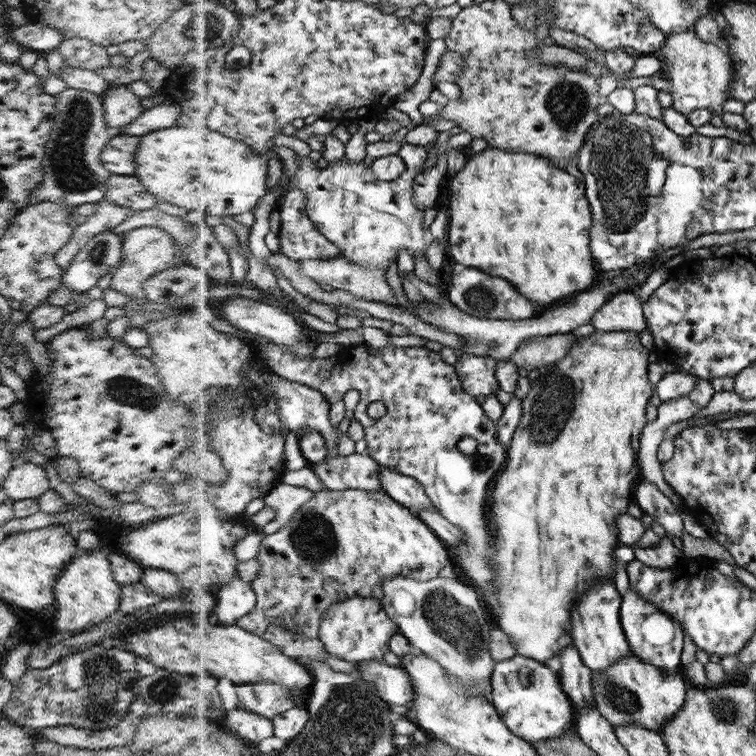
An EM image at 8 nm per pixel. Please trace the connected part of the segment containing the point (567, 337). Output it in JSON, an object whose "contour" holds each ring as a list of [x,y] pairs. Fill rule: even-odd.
{"contour":[[[572,332],[538,336],[520,345],[509,361],[528,371],[550,367],[566,356],[576,340],[577,337]]]}

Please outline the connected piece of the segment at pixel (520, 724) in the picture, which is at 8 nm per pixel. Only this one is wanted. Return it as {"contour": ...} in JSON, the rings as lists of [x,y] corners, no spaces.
{"contour":[[[517,654],[496,663],[491,684],[491,702],[516,736],[534,743],[576,732],[576,704],[561,687],[559,675],[545,663]]]}

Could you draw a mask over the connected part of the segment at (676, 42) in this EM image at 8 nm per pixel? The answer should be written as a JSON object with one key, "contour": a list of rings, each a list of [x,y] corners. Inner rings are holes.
{"contour":[[[692,27],[670,33],[662,47],[652,54],[662,62],[662,76],[670,82],[674,110],[688,115],[695,110],[710,109],[715,115],[722,115],[722,103],[730,99],[728,91],[735,72],[732,58],[724,48],[696,37],[695,27]]]}

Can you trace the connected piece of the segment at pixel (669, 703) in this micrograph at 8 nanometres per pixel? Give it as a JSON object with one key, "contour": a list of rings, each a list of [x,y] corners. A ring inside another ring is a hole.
{"contour":[[[634,654],[620,657],[610,667],[593,670],[592,680],[596,690],[595,707],[614,728],[636,723],[659,732],[687,702],[686,684],[681,675],[668,675],[668,672],[644,663]]]}

